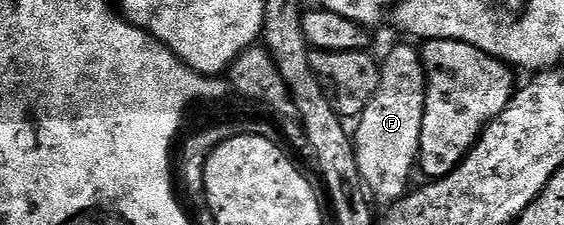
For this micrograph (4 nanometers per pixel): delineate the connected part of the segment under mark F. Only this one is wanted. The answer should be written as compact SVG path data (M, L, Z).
M400 44L388 52L385 60L379 61L380 77L378 90L374 90L374 98L366 106L364 113L358 117L360 124L354 128L353 144L355 146L355 160L358 162L359 174L364 181L365 189L383 206L390 206L407 195L410 185L408 178L415 171L420 152L422 134L422 114L426 114L426 74L424 61L419 47L411 48L408 44Z

